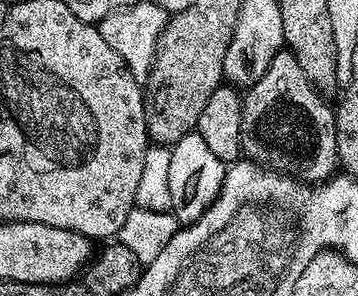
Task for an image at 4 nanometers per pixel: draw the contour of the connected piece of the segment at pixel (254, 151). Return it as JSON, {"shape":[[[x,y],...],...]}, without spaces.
{"shape":[[[282,50],[271,58],[267,74],[259,78],[253,87],[244,93],[241,105],[241,150],[248,159],[272,168],[274,172],[283,172],[307,184],[320,184],[338,171],[337,159],[337,118],[334,109],[324,95],[310,84],[309,79],[295,62],[295,54]]]}

